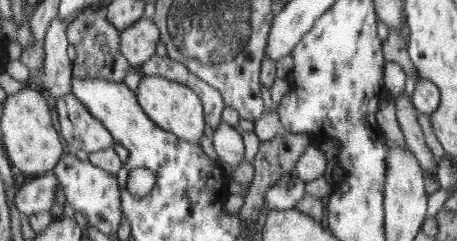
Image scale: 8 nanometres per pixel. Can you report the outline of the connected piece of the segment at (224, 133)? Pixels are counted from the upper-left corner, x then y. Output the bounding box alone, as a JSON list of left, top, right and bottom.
[213,120,244,168]

